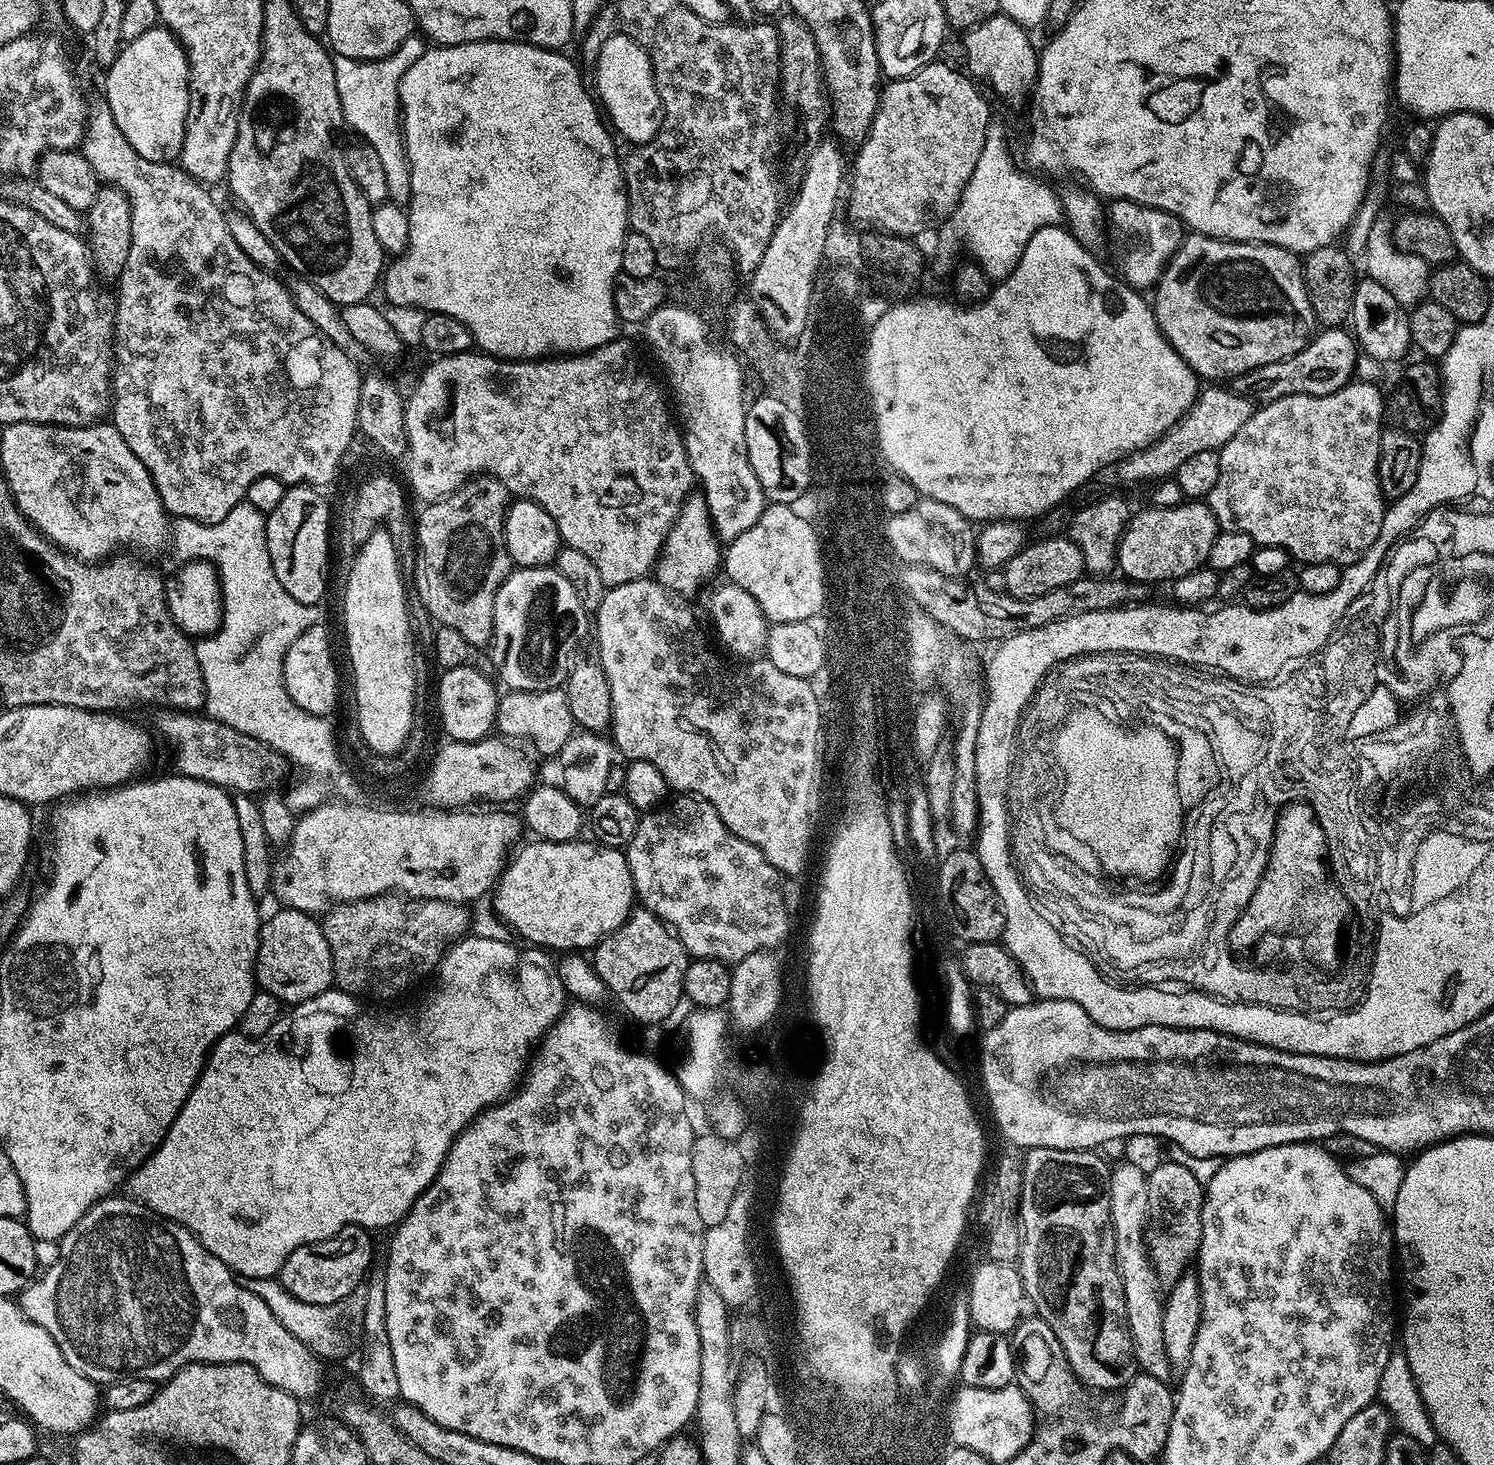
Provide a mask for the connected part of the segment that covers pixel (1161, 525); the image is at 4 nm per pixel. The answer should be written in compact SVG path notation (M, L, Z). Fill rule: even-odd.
M1180 503L1184 504L1176 504L1173 508L1148 508L1129 519L1116 555L1119 571L1124 571L1121 573L1127 579L1171 582L1205 563L1218 531L1216 515L1209 510L1207 503Z

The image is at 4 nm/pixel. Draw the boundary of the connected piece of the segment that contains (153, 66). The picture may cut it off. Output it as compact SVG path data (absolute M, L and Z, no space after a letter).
M163 26L152 28L142 38L127 41L118 58L106 70L104 92L108 95L106 106L112 111L112 120L122 130L126 142L134 146L142 158L163 164L175 161L182 150L184 127L188 117L188 56L180 41Z

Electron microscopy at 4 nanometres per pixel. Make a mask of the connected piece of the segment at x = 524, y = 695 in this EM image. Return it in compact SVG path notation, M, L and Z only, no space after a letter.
M563 687L537 692L505 691L496 701L494 728L501 737L513 741L529 740L542 755L552 757L559 754L562 746L566 746L568 739L574 735L574 721Z

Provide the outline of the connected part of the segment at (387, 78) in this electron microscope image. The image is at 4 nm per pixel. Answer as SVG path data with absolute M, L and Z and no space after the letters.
M413 34L408 36L388 57L382 57L380 60L355 60L332 56L334 78L338 86L338 98L342 102L344 124L352 127L360 135L357 137L363 143L369 144L374 154L378 154L386 174L388 200L401 206L411 201L412 187L410 186L408 155L404 149L402 133L400 83L406 70L410 70L410 66L414 66L414 62L418 62L418 58L422 58L425 51L425 41L419 35Z

